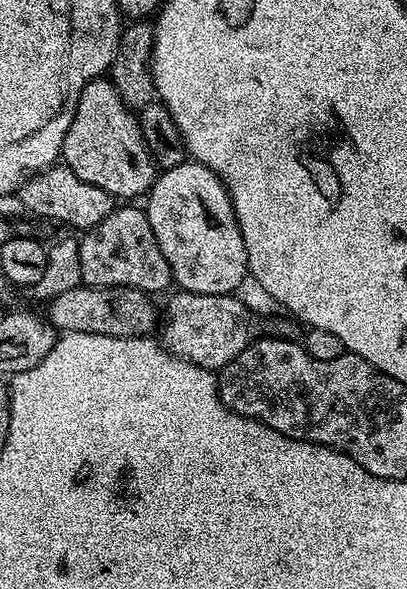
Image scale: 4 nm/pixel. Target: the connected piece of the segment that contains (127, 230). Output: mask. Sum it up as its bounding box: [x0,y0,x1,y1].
[80,205,173,293]

